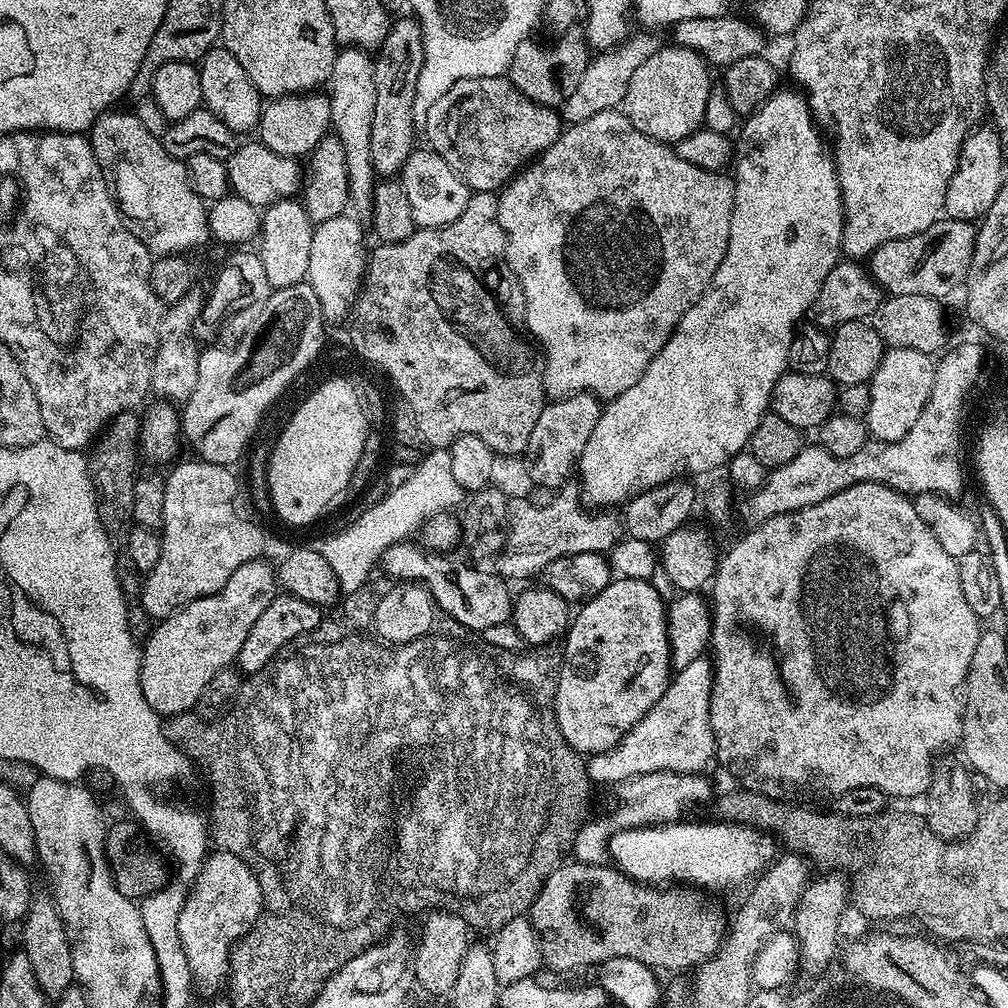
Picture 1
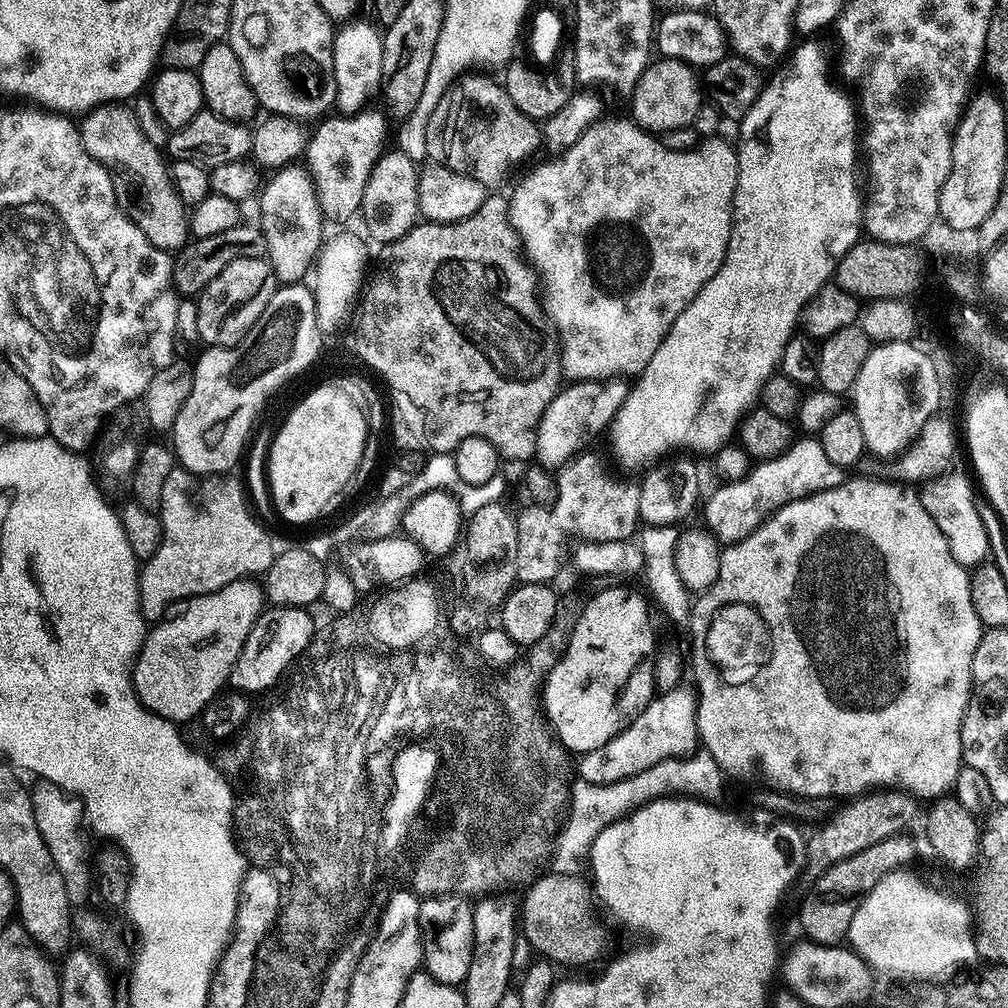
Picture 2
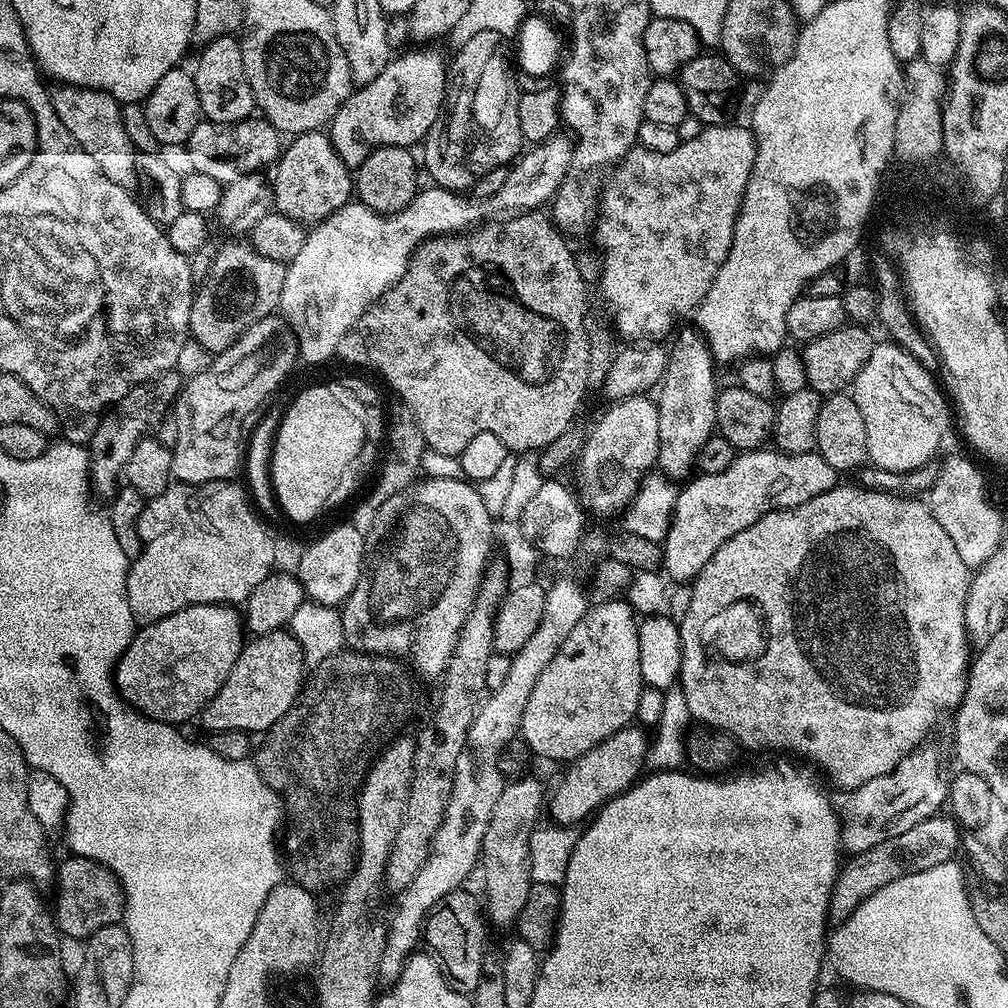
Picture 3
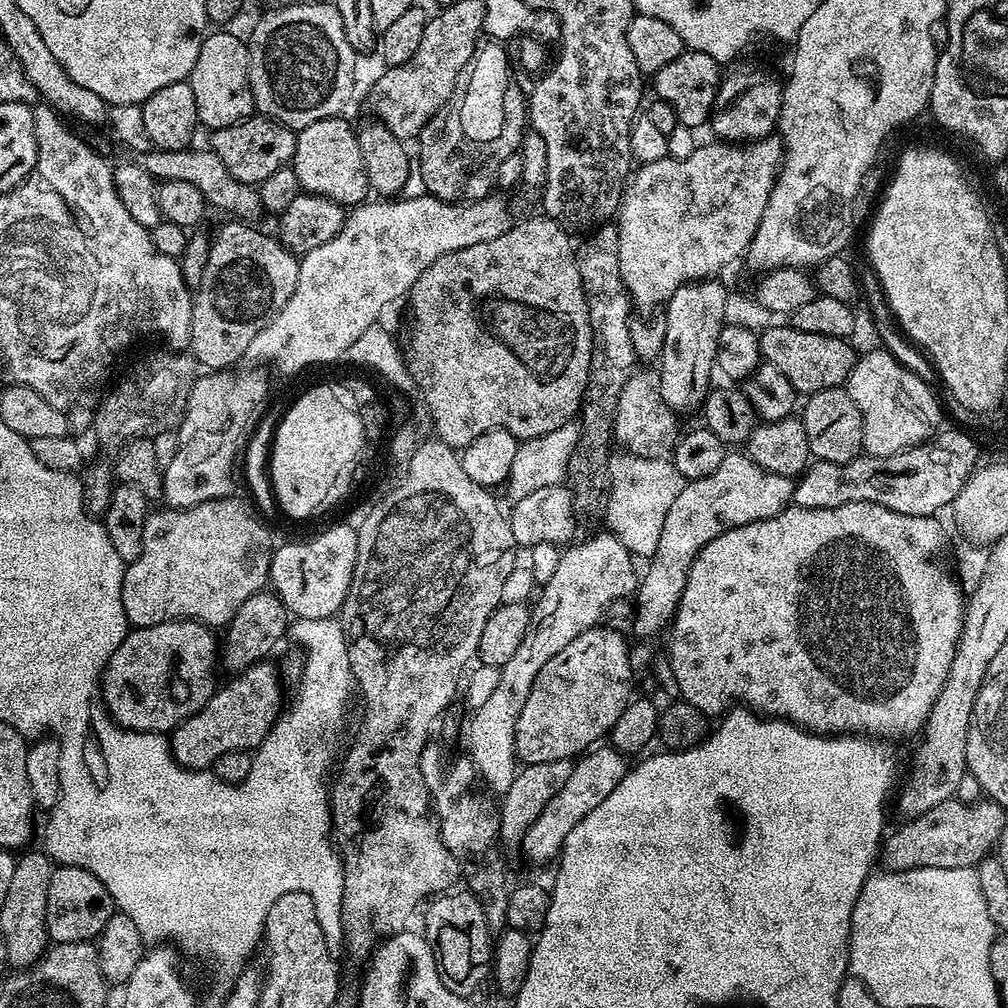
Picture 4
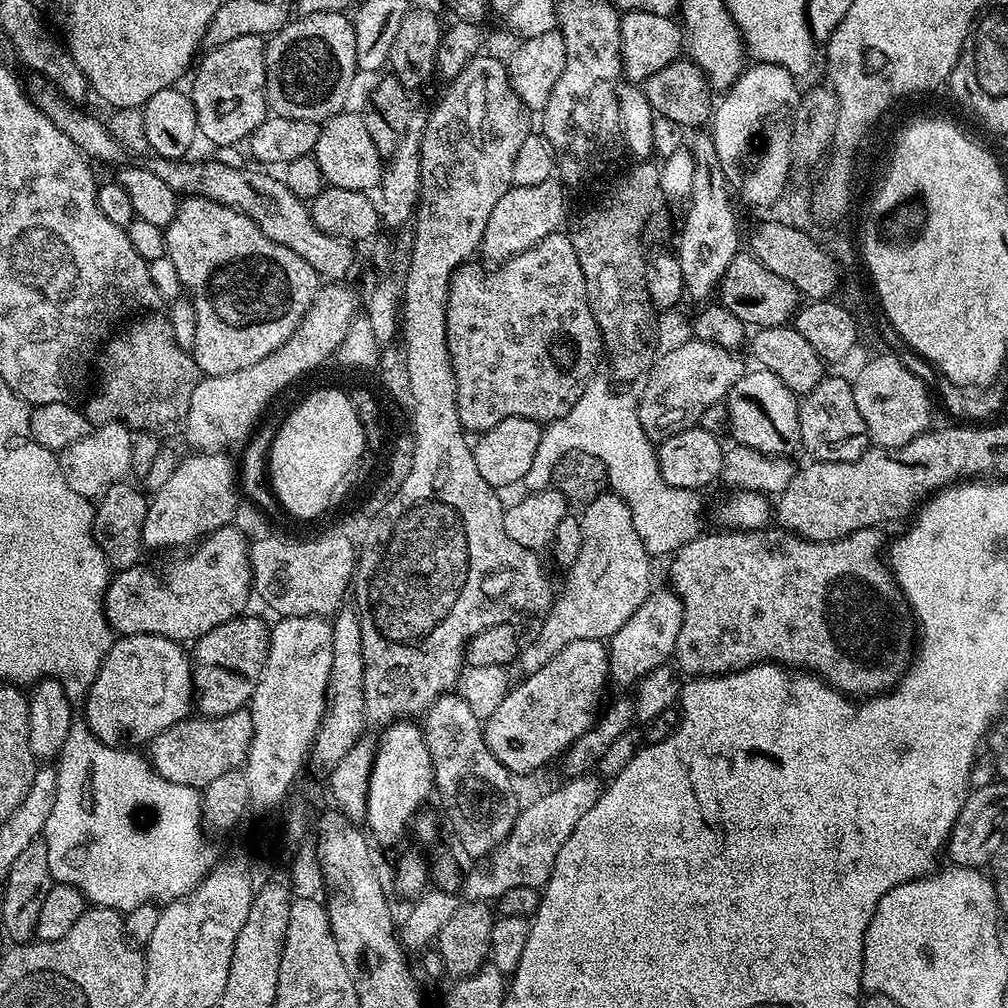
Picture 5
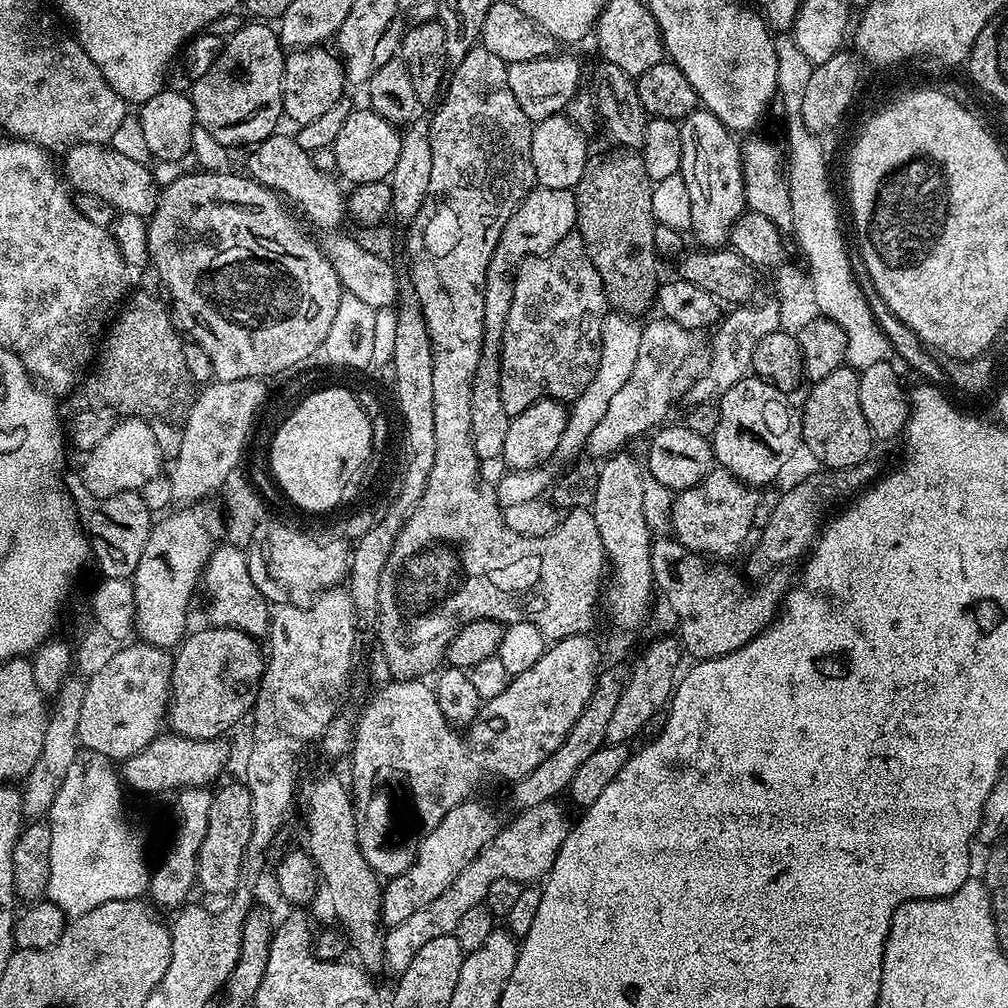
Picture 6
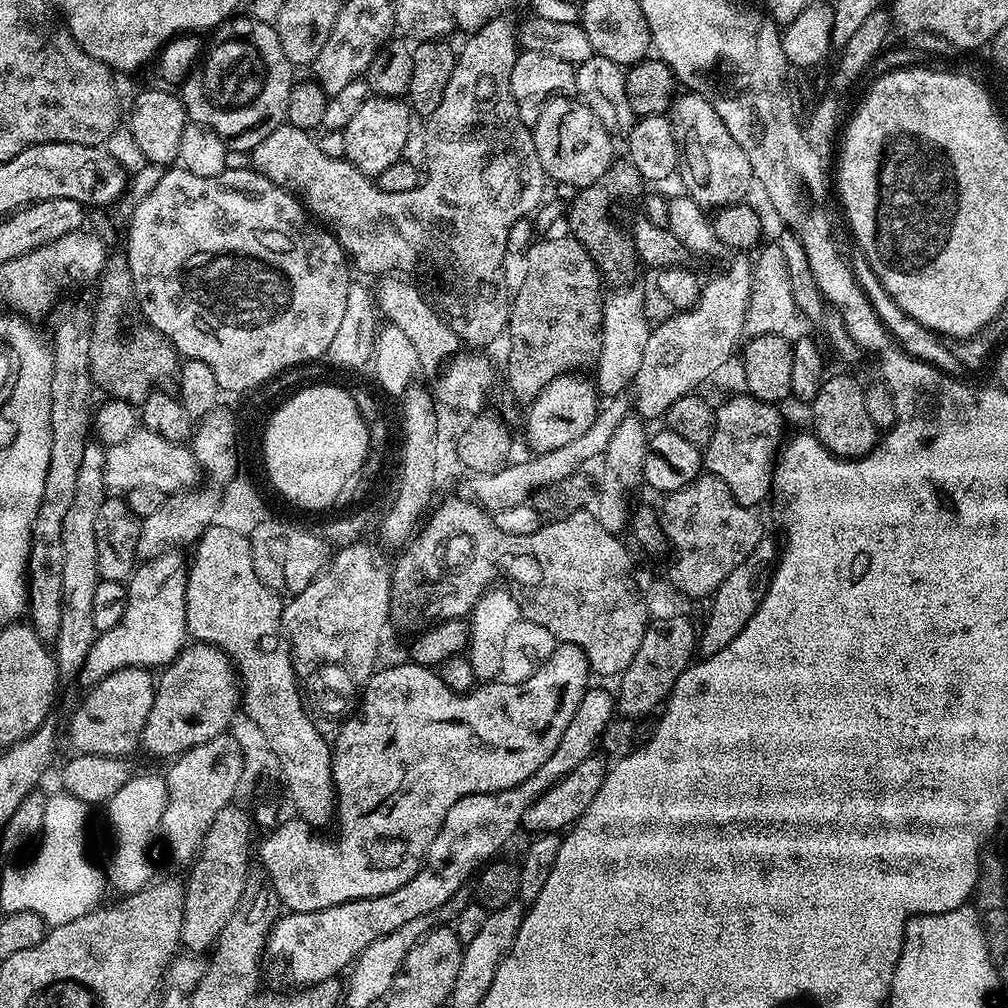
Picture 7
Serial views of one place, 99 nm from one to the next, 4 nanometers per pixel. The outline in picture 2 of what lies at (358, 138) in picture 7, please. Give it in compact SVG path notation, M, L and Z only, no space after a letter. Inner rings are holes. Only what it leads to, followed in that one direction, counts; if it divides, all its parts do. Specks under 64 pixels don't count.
M293 162L273 171L267 178L268 185L263 185L259 193L260 221L258 227L268 243L266 257L281 285L295 284L309 274L314 259L320 252L325 239L324 221L326 216L321 211L319 194L315 182L307 167Z

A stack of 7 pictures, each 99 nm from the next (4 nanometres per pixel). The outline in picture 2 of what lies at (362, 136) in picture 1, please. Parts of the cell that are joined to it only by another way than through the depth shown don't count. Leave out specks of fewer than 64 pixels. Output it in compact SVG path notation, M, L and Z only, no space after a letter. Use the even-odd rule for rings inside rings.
M349 19L335 29L332 37L334 54L335 107L341 115L349 115L365 109L368 100L383 85L382 62L384 61L384 38L381 29L371 19Z

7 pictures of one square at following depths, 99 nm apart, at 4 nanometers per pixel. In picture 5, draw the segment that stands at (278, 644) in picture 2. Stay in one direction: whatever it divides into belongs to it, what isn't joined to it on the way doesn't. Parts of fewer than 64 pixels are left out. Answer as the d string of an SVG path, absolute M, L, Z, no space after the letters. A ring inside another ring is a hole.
M242 707L225 716L192 719L179 720L151 741L150 763L162 778L178 786L202 790L221 774L237 771L248 759L248 747L252 741L252 713L247 707Z

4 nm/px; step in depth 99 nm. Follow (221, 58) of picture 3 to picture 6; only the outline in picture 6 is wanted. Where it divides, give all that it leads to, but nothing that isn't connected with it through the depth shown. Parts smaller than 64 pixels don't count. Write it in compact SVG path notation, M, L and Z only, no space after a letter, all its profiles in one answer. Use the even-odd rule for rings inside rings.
M242 64L232 66L232 68L218 68L218 66L212 65L206 74L202 74L190 88L197 125L204 127L218 142L227 146L233 146L233 144L255 146L279 129L276 127L279 126L280 120L282 121L282 117L285 115L284 86L284 68L246 68Z

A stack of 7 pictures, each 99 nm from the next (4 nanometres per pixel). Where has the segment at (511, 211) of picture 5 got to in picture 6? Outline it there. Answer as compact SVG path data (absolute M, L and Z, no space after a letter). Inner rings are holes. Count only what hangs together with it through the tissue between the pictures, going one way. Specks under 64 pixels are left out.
M535 188L518 204L512 215L503 226L498 246L491 255L490 266L487 267L487 278L483 292L484 347L492 352L492 362L501 360L504 345L506 318L509 317L510 302L513 301L513 282L511 275L515 268L528 256L544 256L575 229L577 220L577 200L575 191L550 190ZM508 274L508 276L505 276Z

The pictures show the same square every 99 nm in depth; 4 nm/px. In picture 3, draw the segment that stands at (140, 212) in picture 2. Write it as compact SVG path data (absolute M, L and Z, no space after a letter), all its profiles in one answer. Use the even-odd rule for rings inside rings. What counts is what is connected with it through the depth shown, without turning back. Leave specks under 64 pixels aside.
M60 84L51 89L50 99L54 106L54 114L62 118L62 126L72 136L73 141L94 162L98 162L98 170L110 178L118 186L131 189L132 183L138 180L136 147L130 142L130 134L126 134L126 126L122 126L121 101L110 94L99 92L93 88L77 88L74 84Z

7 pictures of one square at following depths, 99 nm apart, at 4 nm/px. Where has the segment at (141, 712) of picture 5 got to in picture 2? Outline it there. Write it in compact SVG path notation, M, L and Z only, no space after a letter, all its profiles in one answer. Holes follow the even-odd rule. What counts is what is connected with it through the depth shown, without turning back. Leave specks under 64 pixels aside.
M249 578L230 582L222 586L222 590L214 590L210 594L191 596L183 601L177 616L172 614L153 623L147 629L139 654L132 661L132 685L142 706L173 722L192 720L195 716L197 719L208 703L221 695L223 688L220 687L231 681L234 662L238 662L238 654L242 654L242 646L246 646L246 638L250 638L250 630L265 607L263 587Z

